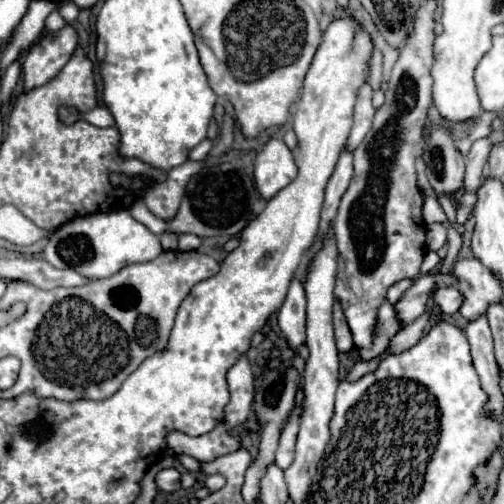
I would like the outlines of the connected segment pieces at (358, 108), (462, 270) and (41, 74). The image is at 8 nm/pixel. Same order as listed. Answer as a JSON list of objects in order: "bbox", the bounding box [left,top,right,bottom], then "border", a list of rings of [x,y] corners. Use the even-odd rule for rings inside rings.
[{"bbox":[347,80,375,150],"border":[[[369,80],[357,90],[357,104],[355,104],[355,118],[353,118],[353,128],[347,140],[347,146],[351,150],[355,150],[361,142],[363,136],[371,130],[373,124],[373,116],[375,116],[375,108],[371,104],[371,96],[373,96],[373,88],[369,84]]]},{"bbox":[453,258,501,320],"border":[[[459,258],[453,266],[457,290],[465,296],[459,312],[465,320],[475,320],[485,314],[491,302],[501,302],[501,284],[489,268],[477,258]]]},{"bbox":[23,26,77,92],"border":[[[65,26],[53,36],[43,36],[23,56],[23,92],[31,92],[49,80],[53,80],[61,68],[71,60],[77,48],[77,34],[71,26]]]}]

